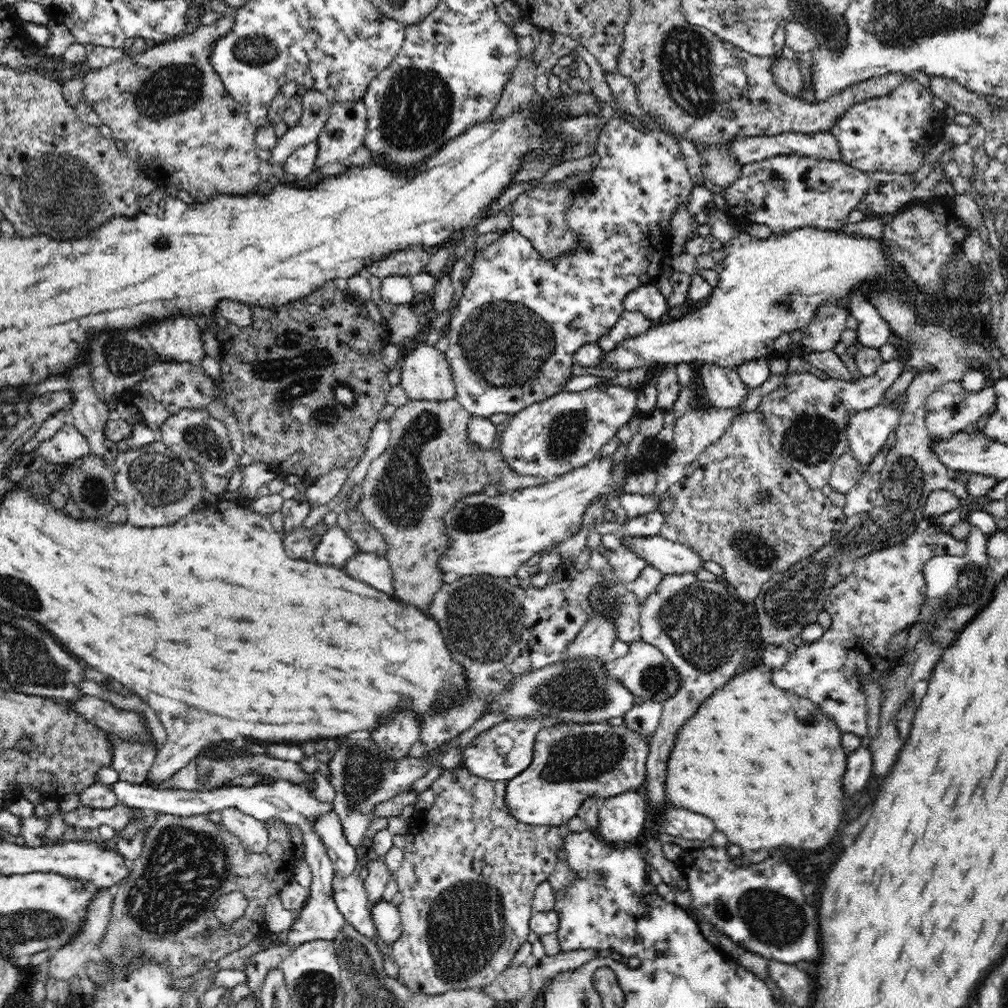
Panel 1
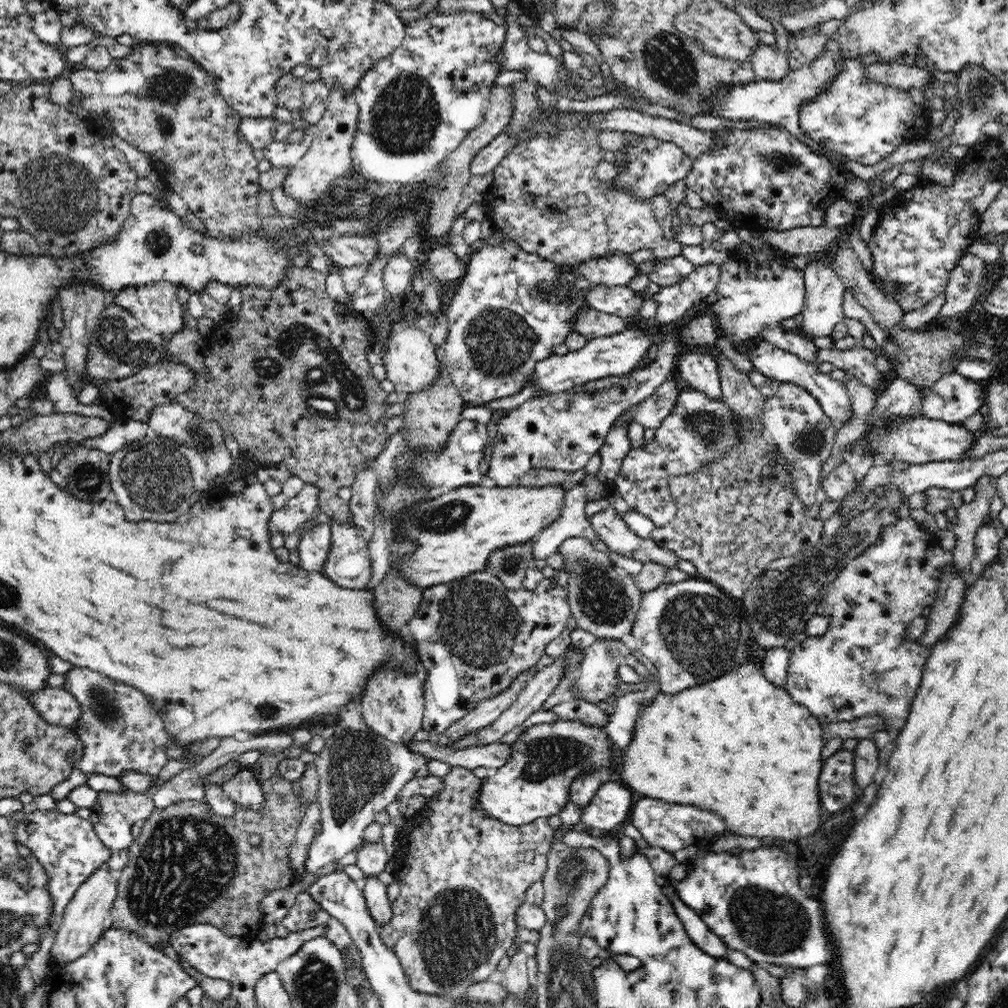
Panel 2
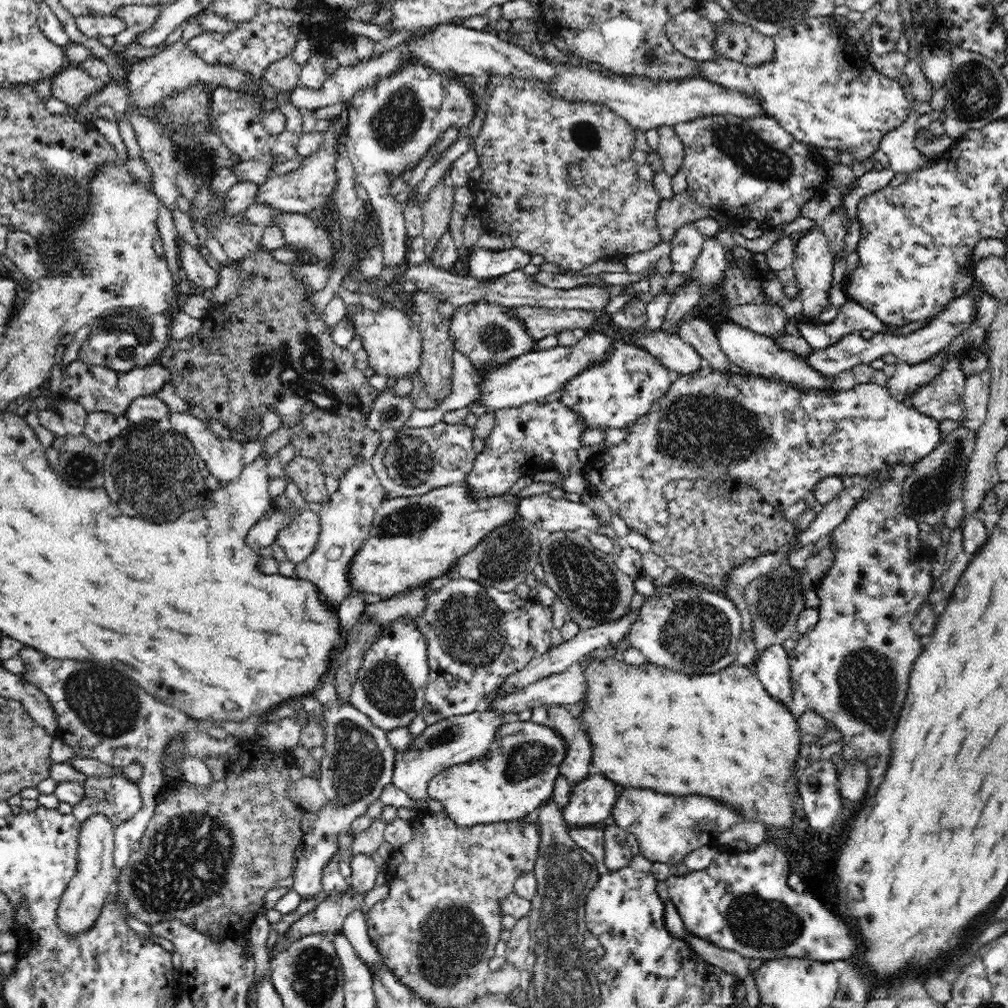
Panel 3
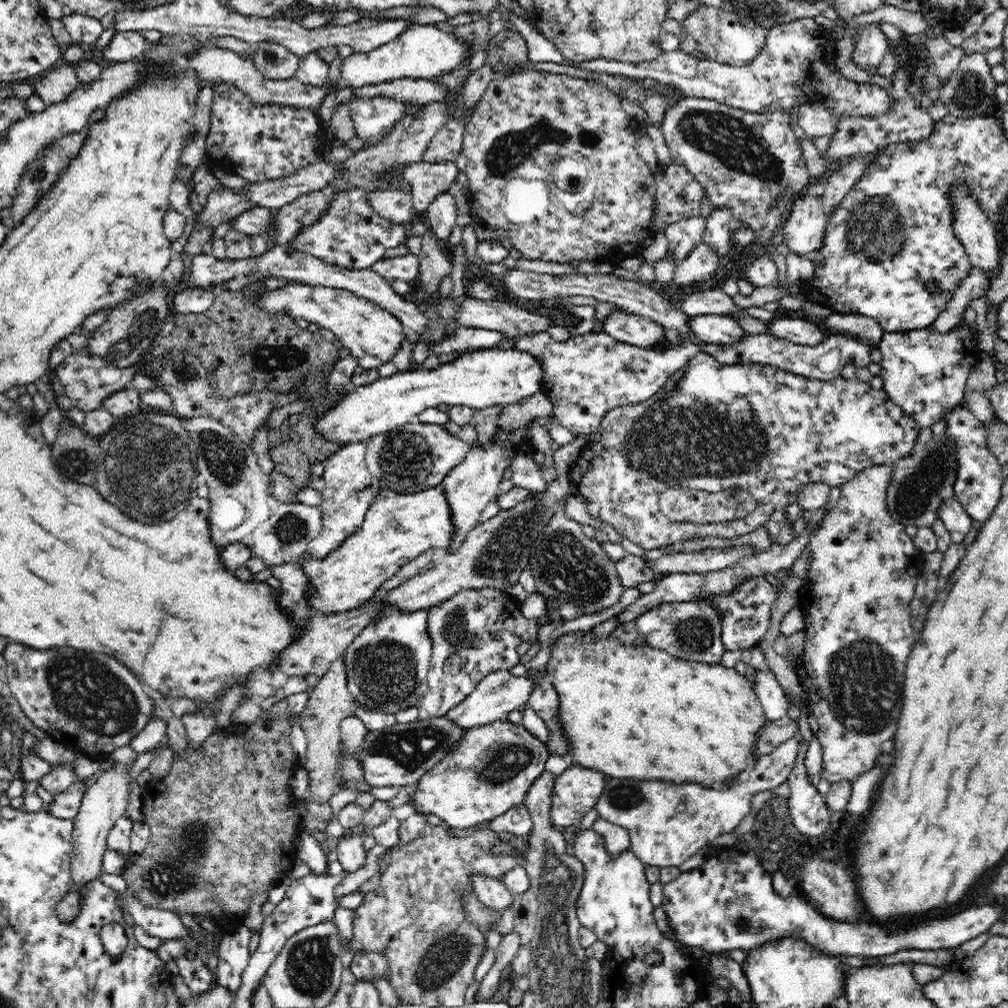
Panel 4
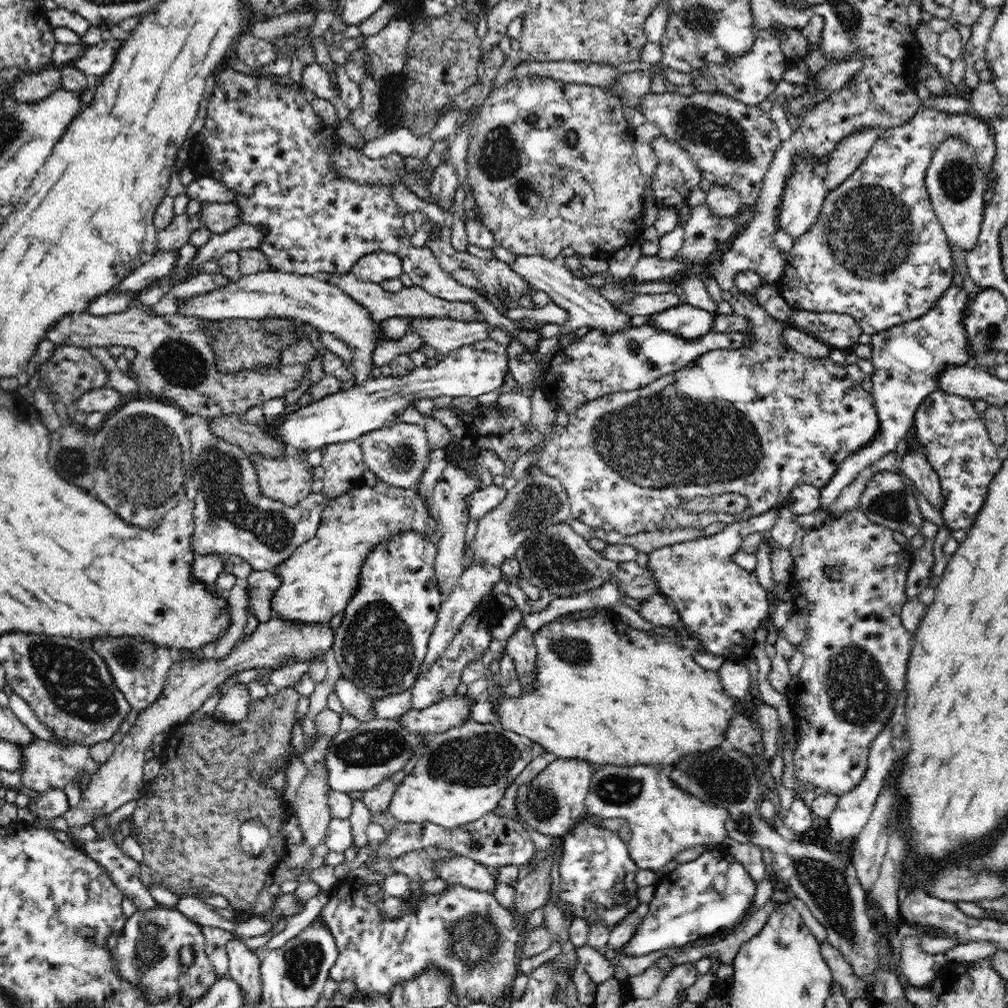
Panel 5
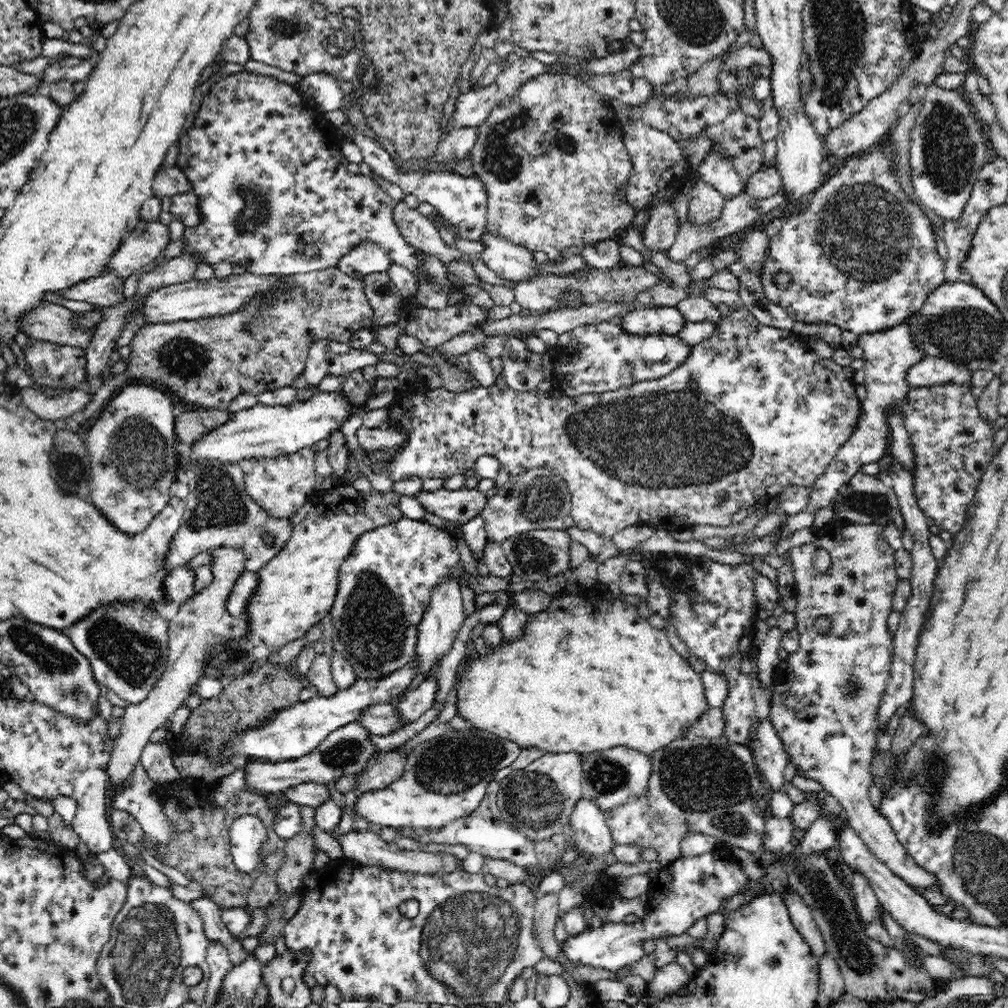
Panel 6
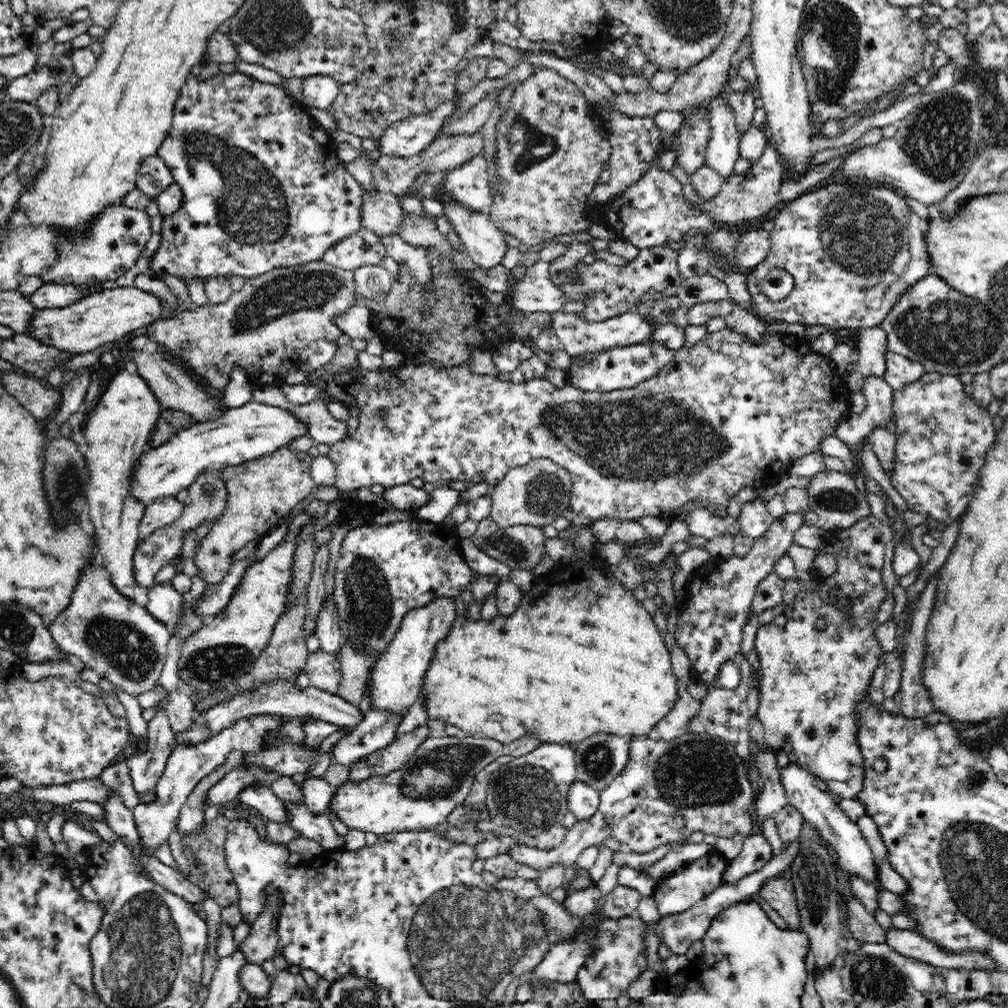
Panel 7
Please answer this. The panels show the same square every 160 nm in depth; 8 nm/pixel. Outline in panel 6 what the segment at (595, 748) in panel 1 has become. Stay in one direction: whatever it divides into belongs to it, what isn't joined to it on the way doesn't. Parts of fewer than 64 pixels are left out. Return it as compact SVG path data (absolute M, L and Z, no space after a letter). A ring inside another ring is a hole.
M470 726L462 730L450 728L448 732L418 744L407 756L403 773L387 787L358 794L353 812L360 814L368 823L381 824L383 827L400 829L411 826L418 838L422 837L429 829L446 827L454 820L462 819L475 811L486 796L486 787L494 778L494 774L500 768L511 766L520 753L521 747L518 744L499 738L491 732L477 731Z

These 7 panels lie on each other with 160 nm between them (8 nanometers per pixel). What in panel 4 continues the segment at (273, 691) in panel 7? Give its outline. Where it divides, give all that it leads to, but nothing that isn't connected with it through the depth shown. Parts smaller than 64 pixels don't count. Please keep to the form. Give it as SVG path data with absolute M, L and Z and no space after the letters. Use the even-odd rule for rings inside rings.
M509 670L491 672L480 680L475 690L462 704L445 712L443 716L454 724L468 729L476 729L496 721L506 721L509 712L527 704L532 689L533 682L528 677L514 676Z

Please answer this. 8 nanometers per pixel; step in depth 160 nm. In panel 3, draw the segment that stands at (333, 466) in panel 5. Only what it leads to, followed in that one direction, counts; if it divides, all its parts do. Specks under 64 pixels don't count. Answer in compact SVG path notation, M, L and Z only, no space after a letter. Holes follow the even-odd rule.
M371 461L355 464L339 478L338 491L332 494L330 504L323 505L319 512L321 531L316 548L304 563L295 564L296 578L314 581L322 597L337 605L352 591L348 566L352 557L364 544L371 531L372 521L387 493L380 484Z

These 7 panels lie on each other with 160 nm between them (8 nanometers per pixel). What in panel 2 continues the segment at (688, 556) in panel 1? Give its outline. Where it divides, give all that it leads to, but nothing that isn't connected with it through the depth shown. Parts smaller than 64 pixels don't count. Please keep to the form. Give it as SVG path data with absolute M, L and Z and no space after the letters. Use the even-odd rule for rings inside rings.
M612 507L592 514L587 520L610 550L642 563L656 562L666 570L677 568L680 558L664 550L653 538L636 536Z

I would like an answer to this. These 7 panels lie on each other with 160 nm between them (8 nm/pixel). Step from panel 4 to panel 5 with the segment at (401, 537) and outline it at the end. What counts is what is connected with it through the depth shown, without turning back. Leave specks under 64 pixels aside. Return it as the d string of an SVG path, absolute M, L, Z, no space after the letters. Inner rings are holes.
M378 478L374 487L364 486L349 491L338 496L338 500L337 498L327 500L328 506L324 508L322 522L319 524L315 538L296 548L290 559L272 570L279 576L281 582L271 598L271 607L278 618L299 624L304 624L305 621L328 623L333 616L340 614L346 608L348 601L354 596L359 585L360 568L373 546L401 532L412 530L430 537L430 534L434 534L436 530L436 522L430 518L424 502L418 496L417 489L396 488Z

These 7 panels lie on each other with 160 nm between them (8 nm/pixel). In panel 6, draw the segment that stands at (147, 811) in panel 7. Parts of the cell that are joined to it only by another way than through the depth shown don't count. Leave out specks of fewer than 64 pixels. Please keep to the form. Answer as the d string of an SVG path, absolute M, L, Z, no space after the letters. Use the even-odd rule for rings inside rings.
M411 660L406 666L399 668L394 674L384 679L356 679L347 689L338 690L334 696L318 697L314 695L308 701L300 701L294 706L280 710L266 726L246 730L236 736L234 744L230 744L224 753L240 753L240 756L250 756L255 760L265 760L270 763L291 761L314 750L325 738L337 728L345 724L357 722L360 713L371 704L388 703L390 698L404 692L418 674L419 664Z

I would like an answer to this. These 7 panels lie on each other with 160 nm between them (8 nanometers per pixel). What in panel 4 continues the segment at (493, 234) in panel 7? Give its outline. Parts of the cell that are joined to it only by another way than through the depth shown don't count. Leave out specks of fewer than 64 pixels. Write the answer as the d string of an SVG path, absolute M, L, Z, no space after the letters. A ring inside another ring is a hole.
M617 307L603 320L602 330L617 341L648 350L666 350L670 342L661 324Z

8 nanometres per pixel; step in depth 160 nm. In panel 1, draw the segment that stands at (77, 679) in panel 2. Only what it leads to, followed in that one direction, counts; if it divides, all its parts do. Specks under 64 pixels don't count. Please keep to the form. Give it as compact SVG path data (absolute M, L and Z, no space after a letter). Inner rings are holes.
M114 733L110 735L114 743L114 760L110 767L118 773L119 780L142 785L149 768L154 764L159 746L122 739Z

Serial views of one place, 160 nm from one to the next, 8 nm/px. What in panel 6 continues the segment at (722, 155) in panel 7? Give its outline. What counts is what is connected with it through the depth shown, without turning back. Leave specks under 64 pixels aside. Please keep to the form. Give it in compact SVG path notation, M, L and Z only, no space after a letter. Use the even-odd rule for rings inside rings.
M712 149L707 155L704 164L700 164L695 174L718 190L724 200L738 196L744 186L740 177L736 175L736 169L732 167L732 164L726 161L721 163L721 160L716 159L716 155L712 154Z

